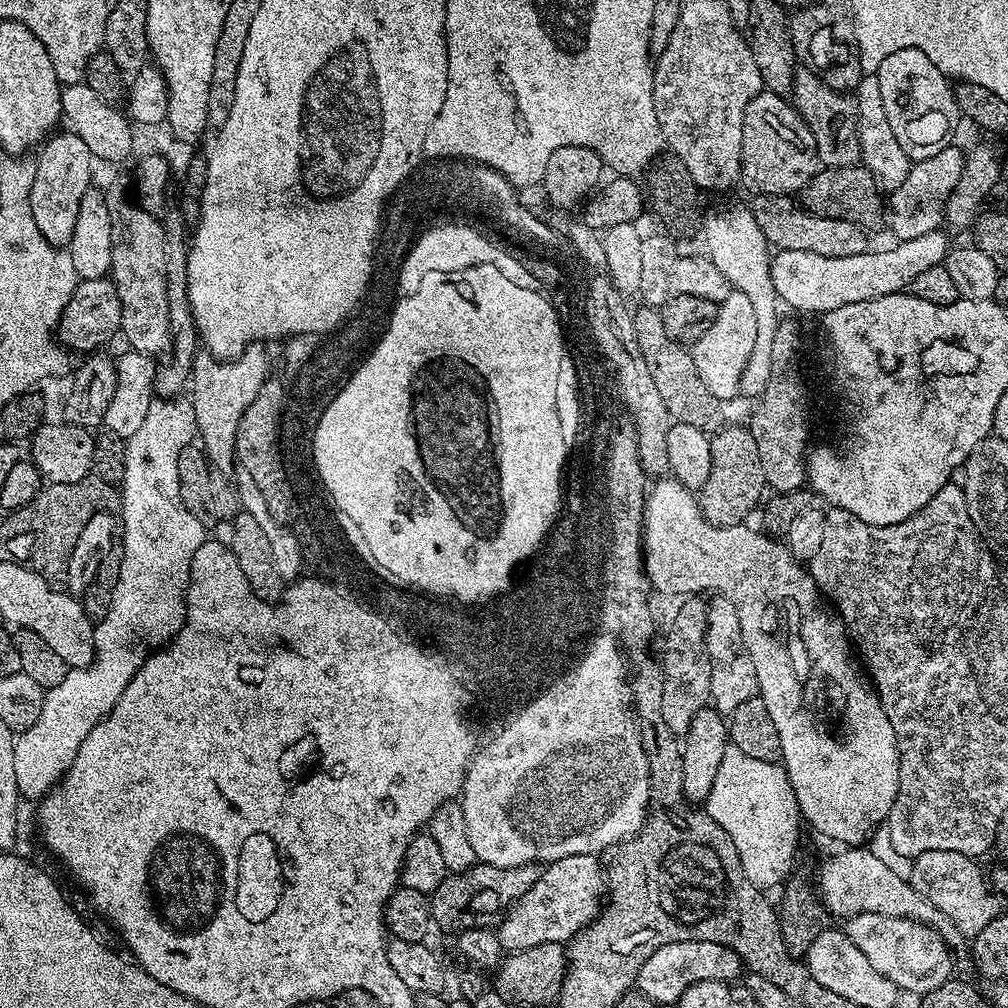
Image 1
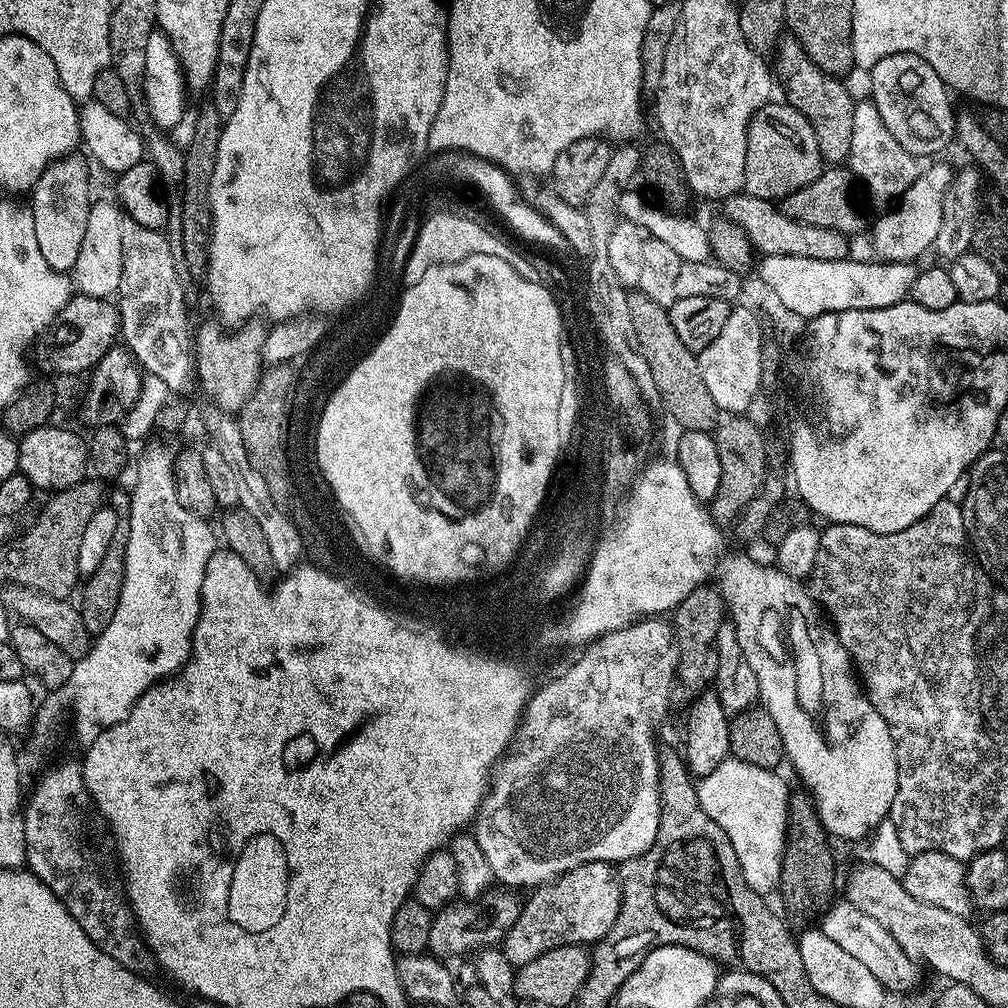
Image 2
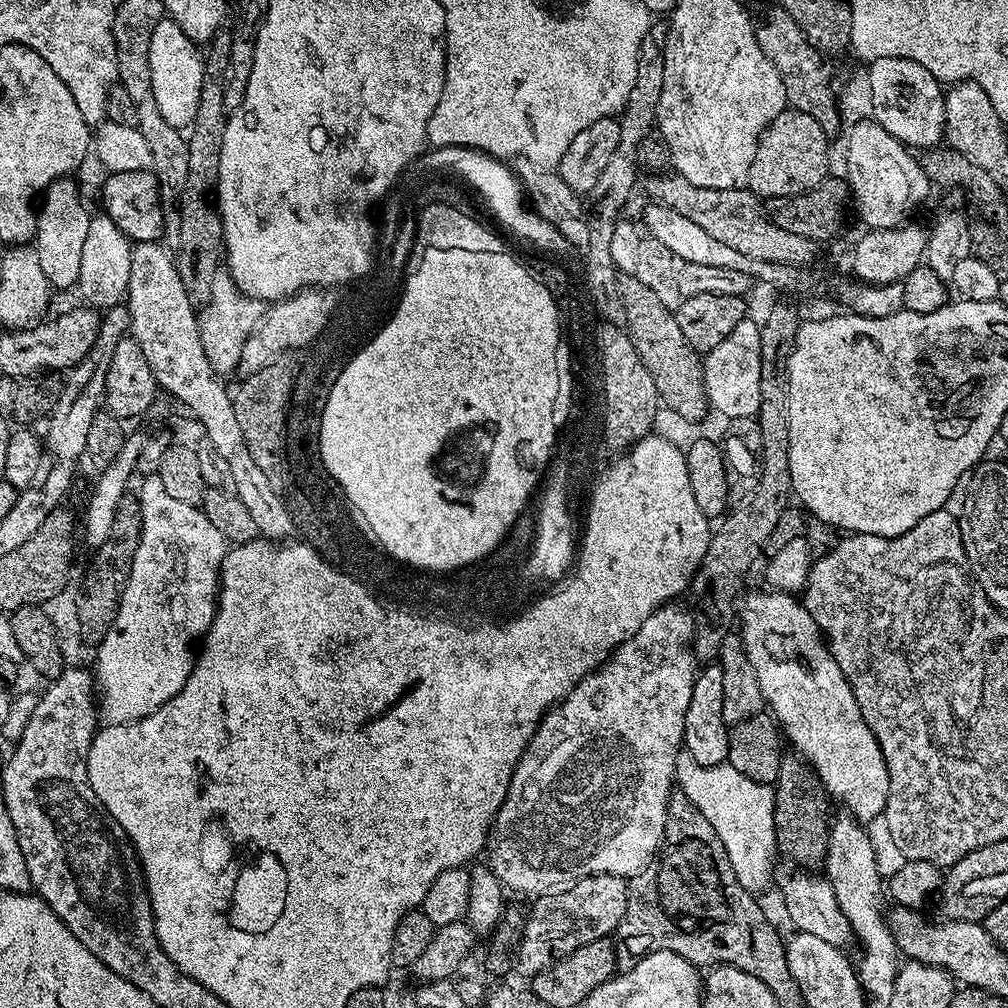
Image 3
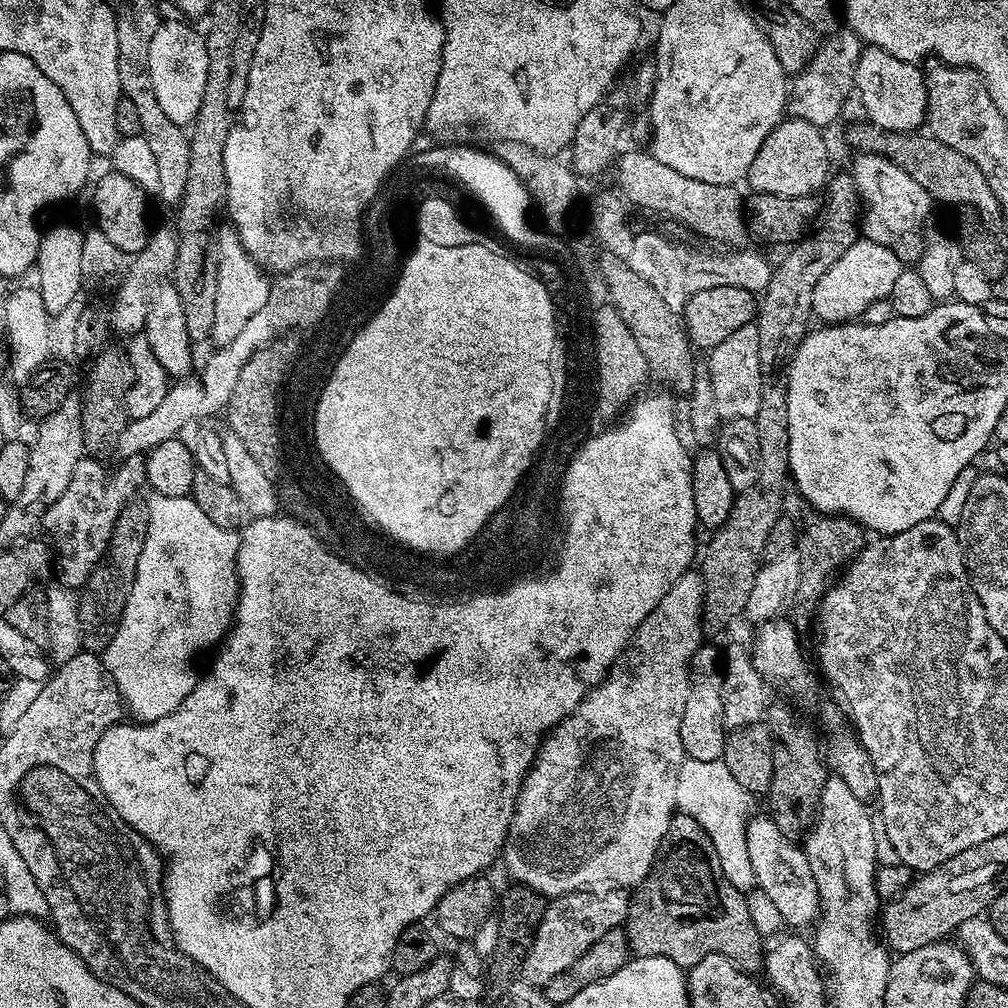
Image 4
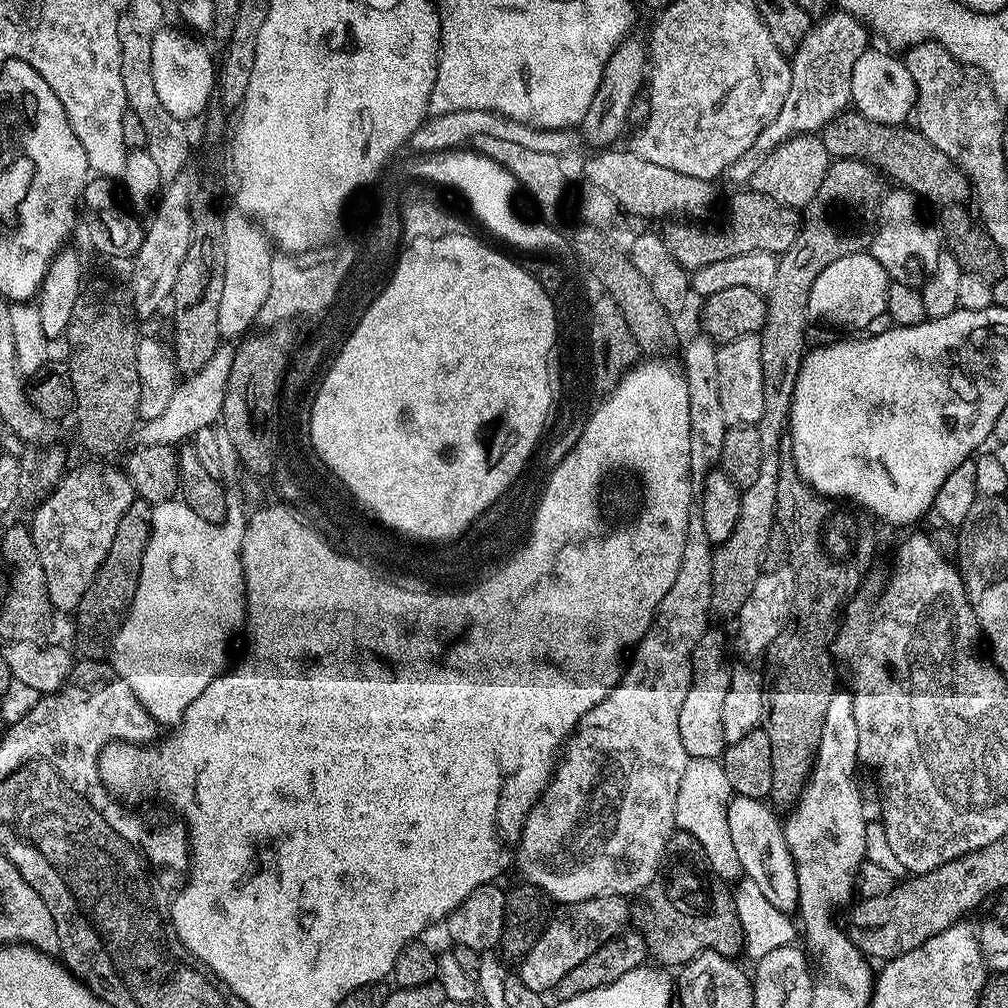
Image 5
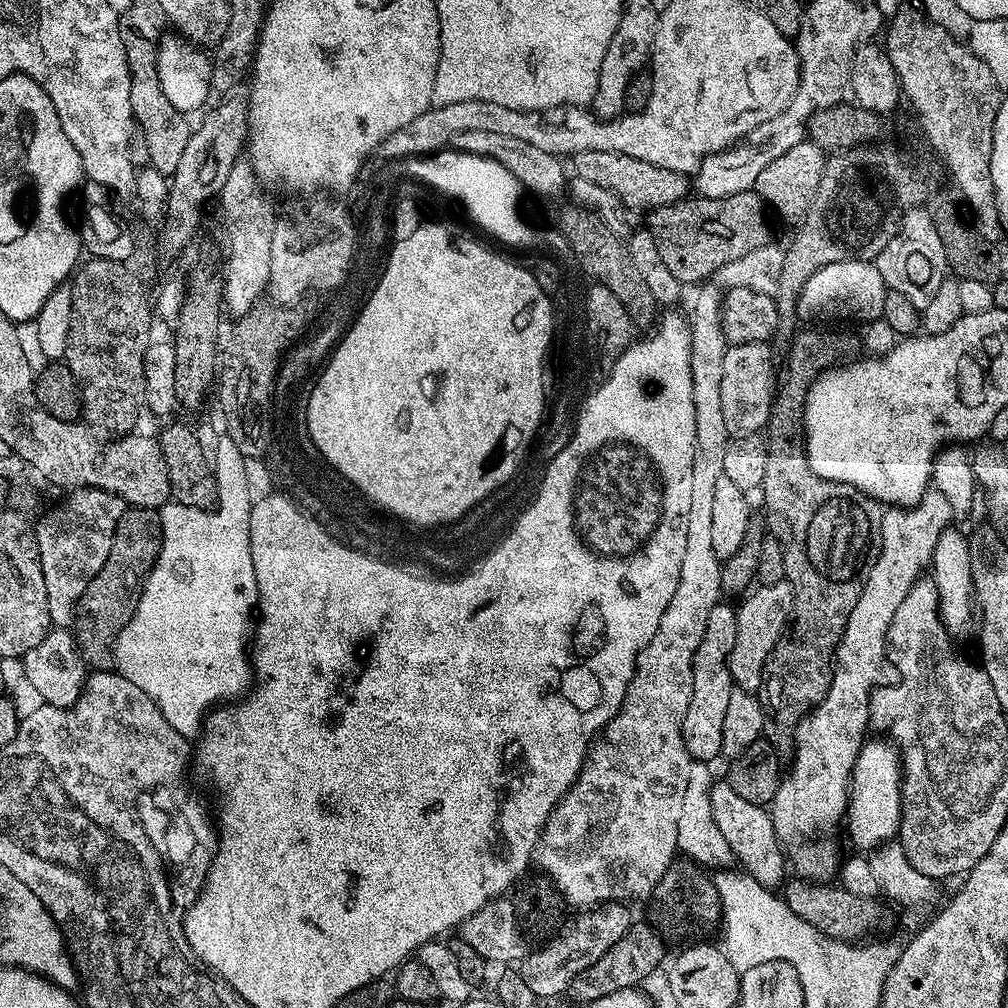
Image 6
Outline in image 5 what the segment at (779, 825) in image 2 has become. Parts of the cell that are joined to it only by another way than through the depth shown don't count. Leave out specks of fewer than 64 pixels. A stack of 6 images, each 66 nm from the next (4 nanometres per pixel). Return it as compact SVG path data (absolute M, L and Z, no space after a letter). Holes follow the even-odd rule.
M689 759L686 774L682 774L682 786L678 786L676 826L679 831L690 833L699 842L710 862L712 873L725 882L739 881L742 876L727 826L727 808L733 795L720 760Z

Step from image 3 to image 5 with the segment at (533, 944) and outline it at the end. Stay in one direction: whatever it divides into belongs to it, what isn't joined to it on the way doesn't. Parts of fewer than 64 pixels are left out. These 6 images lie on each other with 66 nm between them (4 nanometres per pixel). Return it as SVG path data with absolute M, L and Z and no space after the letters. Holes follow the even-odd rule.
M623 896L590 898L586 902L561 907L559 911L557 916L555 913L549 919L543 934L538 938L538 942L534 942L534 946L518 964L520 967L518 975L522 978L522 982L526 982L526 986L530 986L530 990L541 994L548 994L555 990L558 982L562 982L562 978L566 978L566 974L570 974L570 970L574 970L574 966L578 966L578 962L586 962L586 958L590 958L590 954L594 954L594 950L598 950L598 946L610 942L610 938L620 935L630 924L630 904Z

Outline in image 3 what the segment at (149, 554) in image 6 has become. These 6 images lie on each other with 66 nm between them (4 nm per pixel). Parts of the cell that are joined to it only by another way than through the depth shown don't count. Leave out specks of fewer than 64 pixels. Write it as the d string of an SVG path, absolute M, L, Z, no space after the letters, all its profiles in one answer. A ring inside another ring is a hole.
M125 494L122 502L118 502L118 510L114 514L114 527L110 529L110 538L106 538L106 542L102 542L102 546L91 553L92 561L84 572L84 581L79 581L78 584L79 633L83 636L83 643L89 646L99 646L106 638L106 634L110 634L110 626L114 626L118 618L118 606L122 602L122 594L130 578L134 554L138 554L141 530L142 514L139 499L135 495Z

